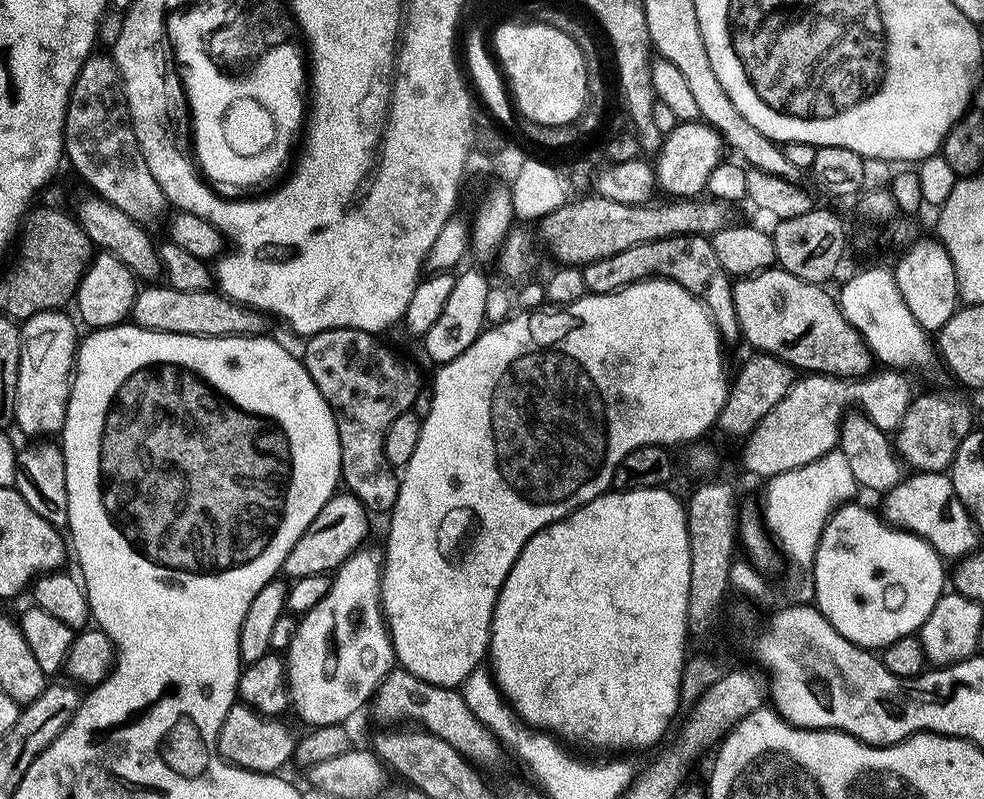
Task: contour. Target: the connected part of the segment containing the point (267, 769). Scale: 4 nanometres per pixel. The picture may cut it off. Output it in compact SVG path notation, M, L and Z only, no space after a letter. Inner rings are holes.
M237 702L226 714L226 722L220 731L220 757L247 772L257 772L263 776L283 773L283 768L293 763L296 755L298 736L284 725L280 718L264 716L243 702Z

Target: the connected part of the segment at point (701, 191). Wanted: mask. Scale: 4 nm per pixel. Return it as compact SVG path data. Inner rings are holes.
M703 122L679 123L667 133L660 161L655 161L656 183L668 198L700 198L705 195L708 180L725 159L724 137L710 124Z

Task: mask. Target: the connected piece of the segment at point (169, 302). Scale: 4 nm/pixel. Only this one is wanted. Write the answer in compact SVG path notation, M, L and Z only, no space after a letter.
M144 286L136 293L130 320L137 328L198 338L264 336L267 333L269 321L261 313L242 304L236 304L219 291L183 292L167 286L156 287L160 286Z

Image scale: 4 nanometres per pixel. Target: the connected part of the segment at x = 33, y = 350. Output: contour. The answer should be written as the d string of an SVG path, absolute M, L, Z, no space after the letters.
M64 310L42 312L22 324L15 427L21 428L28 436L36 436L32 438L59 437L68 417L68 403L72 397L72 381L76 371L78 335L77 321L72 321L66 313Z

